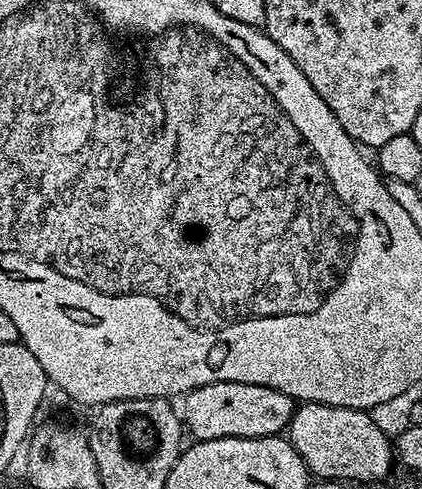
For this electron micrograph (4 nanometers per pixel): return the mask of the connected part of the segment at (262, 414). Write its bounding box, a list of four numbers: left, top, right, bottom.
[181,382,297,440]

